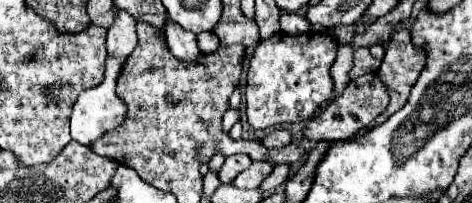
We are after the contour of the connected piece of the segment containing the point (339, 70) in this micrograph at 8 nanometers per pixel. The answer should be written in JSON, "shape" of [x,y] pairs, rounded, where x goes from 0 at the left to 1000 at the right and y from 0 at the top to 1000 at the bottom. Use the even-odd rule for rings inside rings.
{"shape":[[[718,227],[714,246],[714,296],[701,335],[701,365],[706,365],[706,394],[710,394],[710,453],[706,453],[706,483],[714,463],[722,463],[731,443],[731,424],[739,414],[739,374],[735,355],[744,345],[744,236],[735,227]]]}

